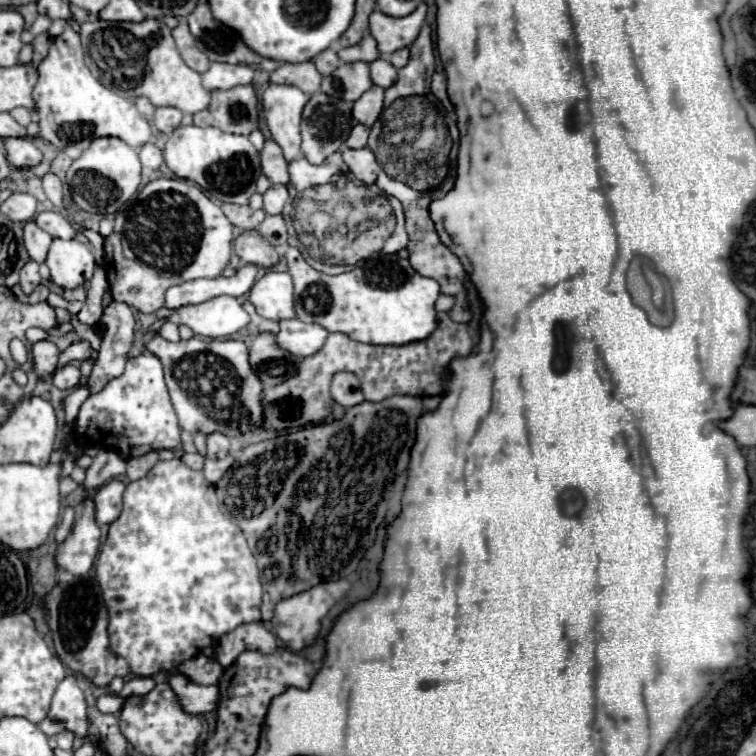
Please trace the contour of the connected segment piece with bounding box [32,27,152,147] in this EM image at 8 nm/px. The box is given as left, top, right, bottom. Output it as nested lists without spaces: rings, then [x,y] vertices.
[[[66,27],[62,35],[52,39],[48,55],[38,65],[38,83],[32,89],[32,99],[40,117],[40,137],[54,147],[62,145],[88,145],[96,137],[118,137],[130,147],[142,147],[152,141],[152,129],[146,119],[140,117],[136,105],[102,87],[84,65],[84,53],[80,47],[80,35]]]

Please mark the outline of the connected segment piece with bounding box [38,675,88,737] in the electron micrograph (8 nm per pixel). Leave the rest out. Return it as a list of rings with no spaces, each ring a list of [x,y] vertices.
[[[70,675],[66,677],[52,701],[52,709],[48,717],[38,727],[60,727],[70,729],[74,735],[86,735],[88,733],[88,713],[86,713],[86,699],[82,689],[78,687],[76,679]]]

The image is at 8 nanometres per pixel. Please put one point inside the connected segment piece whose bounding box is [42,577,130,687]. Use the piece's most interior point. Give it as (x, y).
(75, 612)

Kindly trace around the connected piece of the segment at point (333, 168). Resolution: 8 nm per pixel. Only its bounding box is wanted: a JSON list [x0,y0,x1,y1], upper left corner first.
[288,153,344,191]

